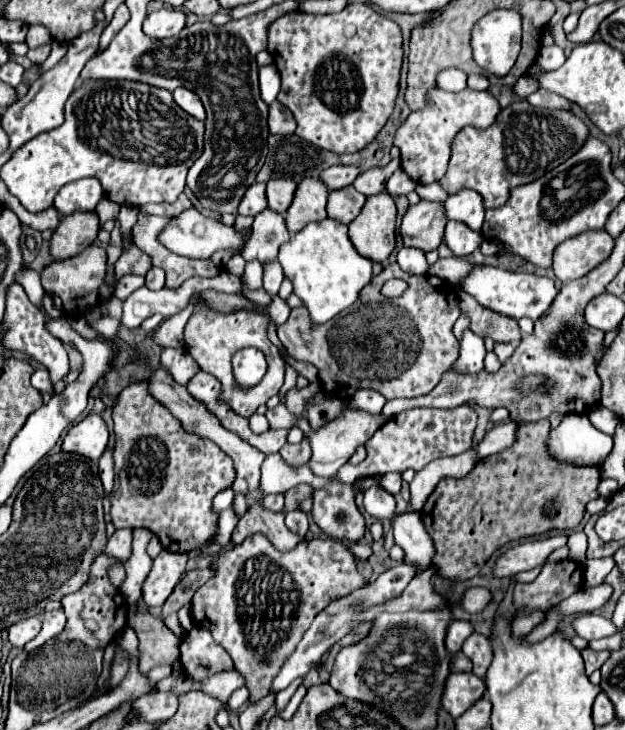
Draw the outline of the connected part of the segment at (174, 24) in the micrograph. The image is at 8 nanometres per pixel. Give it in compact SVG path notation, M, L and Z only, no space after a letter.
M161 9L147 15L143 33L151 39L165 39L177 35L185 27L185 13L181 9Z

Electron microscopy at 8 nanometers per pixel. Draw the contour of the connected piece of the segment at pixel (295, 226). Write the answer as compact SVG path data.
M303 179L297 187L297 195L285 215L285 223L289 233L301 231L305 225L313 221L323 221L327 217L325 205L327 205L327 187L321 183L321 179Z

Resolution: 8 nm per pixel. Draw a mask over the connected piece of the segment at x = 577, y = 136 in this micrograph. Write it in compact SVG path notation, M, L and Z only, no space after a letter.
M525 99L513 101L507 109L503 109L497 115L497 121L491 127L477 129L477 127L467 125L457 133L457 139L453 141L453 155L451 155L451 161L449 161L447 175L443 179L439 179L439 183L447 193L457 193L461 189L477 191L483 197L485 209L503 207L507 203L513 187L527 185L527 183L543 177L545 173L553 171L561 163L565 163L571 155L575 155L585 145L589 135L591 135L589 127L583 123L581 117L577 117L571 111L533 107Z

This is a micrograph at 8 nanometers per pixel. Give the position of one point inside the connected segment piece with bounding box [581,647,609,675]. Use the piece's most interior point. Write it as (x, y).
(593, 660)

